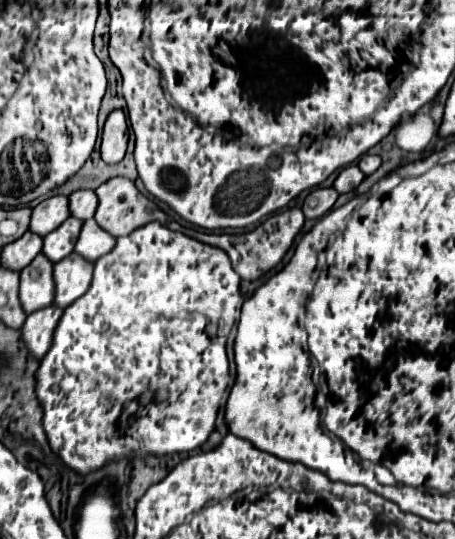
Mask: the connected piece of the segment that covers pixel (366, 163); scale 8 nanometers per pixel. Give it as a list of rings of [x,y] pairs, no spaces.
[[[364,154],[362,158],[360,158],[360,162],[358,162],[358,166],[362,168],[362,172],[368,176],[368,174],[372,174],[374,170],[378,170],[378,166],[380,166],[380,156],[374,156],[374,154]]]

